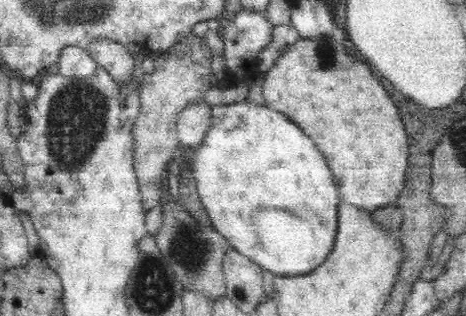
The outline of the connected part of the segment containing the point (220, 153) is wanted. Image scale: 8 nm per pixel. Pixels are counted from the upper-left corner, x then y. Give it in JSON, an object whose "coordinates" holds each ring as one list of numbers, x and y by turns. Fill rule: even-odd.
{"coordinates":[[249,99,229,104,221,103,212,105,212,122,201,140,201,143,194,148,192,157,192,172,194,173,198,194,205,209,212,219,212,227,217,230,222,237,225,237,231,247,238,253,249,257,257,263,263,270,271,271,276,276,303,275,311,272,317,265,320,265,327,257,329,249,333,248,333,235,337,229,337,215,335,215,335,205,339,201,339,193,335,189,335,181,331,179,331,171,323,159,323,153,315,147,315,143,307,137,307,133,297,127,289,116,277,109,269,107,267,104,259,105]]}

